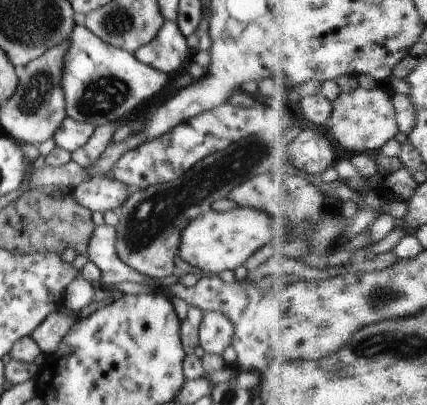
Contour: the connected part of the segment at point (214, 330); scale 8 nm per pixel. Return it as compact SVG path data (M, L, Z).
M204 311L198 330L198 341L205 353L222 352L232 344L234 324L219 311Z

